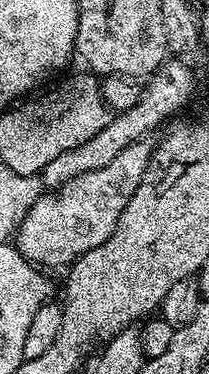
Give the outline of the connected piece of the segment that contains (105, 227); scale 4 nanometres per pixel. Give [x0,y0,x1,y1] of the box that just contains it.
[16,140,152,268]

